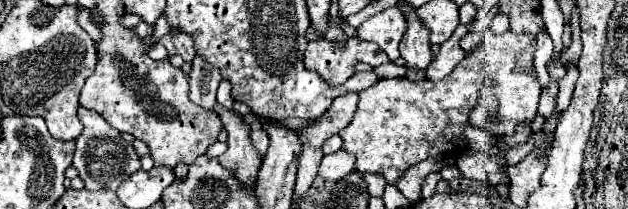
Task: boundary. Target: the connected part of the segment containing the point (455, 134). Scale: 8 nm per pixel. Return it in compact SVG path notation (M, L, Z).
M526 32L484 36L478 50L468 54L442 82L410 82L408 78L392 78L378 80L368 90L362 90L358 94L360 100L352 122L338 132L344 140L344 150L356 156L354 168L368 174L384 174L388 184L394 184L404 170L430 156L458 158L462 152L468 150L462 130L464 126L468 126L468 116L478 100L478 88L482 86L486 76L498 82L494 92L498 96L500 110L498 122L492 126L492 134L512 134L518 122L532 120L542 90L536 78L536 70L524 74L514 72L514 48L526 48L530 42L532 36Z

